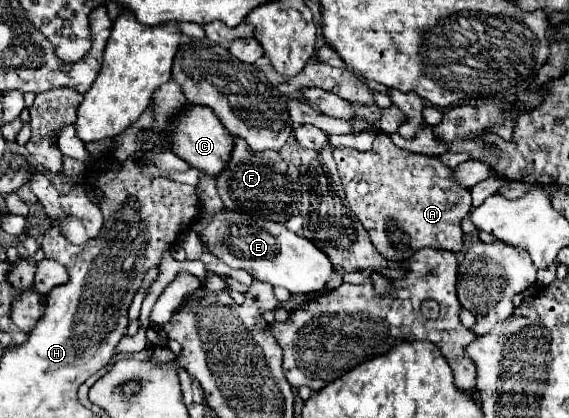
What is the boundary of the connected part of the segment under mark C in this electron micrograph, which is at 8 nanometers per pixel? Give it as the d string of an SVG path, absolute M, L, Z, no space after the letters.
M187 107L171 127L171 151L179 155L183 161L187 161L191 167L217 177L229 163L231 151L233 151L233 135L215 119L215 113L207 107Z

